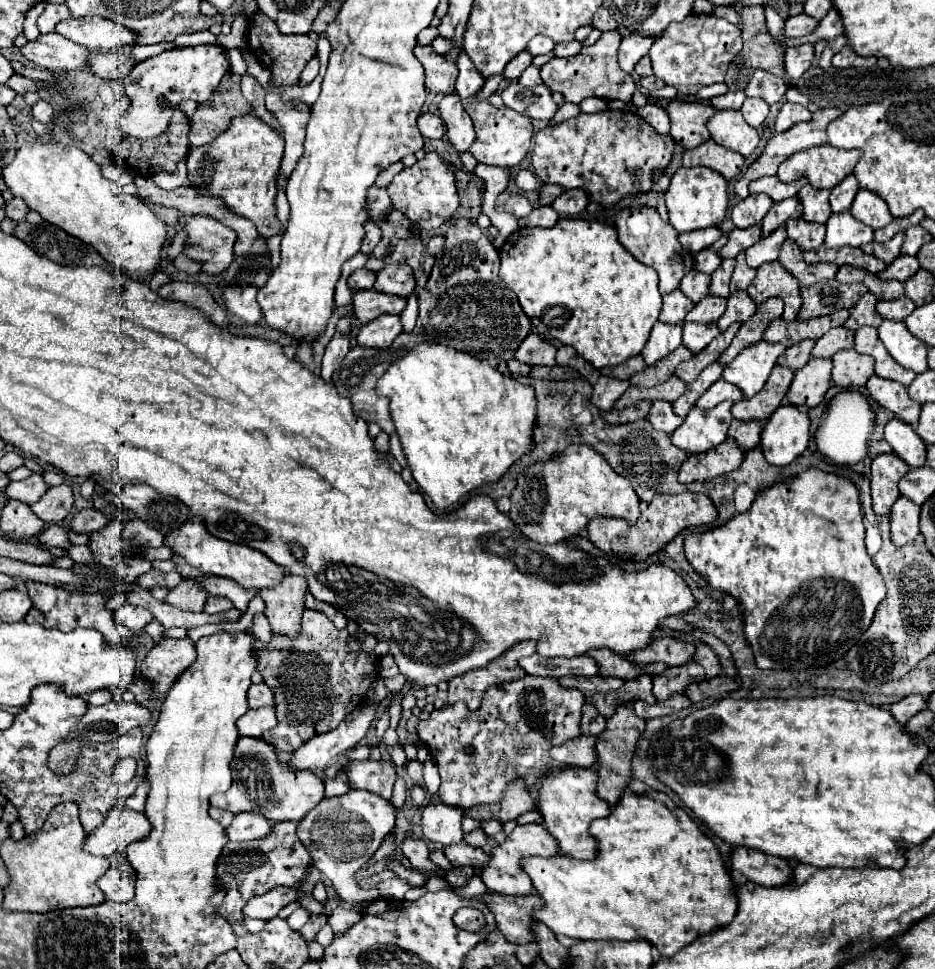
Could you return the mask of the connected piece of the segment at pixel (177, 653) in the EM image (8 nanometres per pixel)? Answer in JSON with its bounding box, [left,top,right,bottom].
[140,639,196,699]

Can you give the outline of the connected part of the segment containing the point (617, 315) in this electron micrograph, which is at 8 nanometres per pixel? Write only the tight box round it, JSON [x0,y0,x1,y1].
[500,219,662,369]

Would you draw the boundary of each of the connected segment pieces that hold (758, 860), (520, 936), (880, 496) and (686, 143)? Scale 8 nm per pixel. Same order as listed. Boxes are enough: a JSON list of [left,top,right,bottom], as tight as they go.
[[730,847,792,885],[484,893,544,943],[870,453,908,515],[668,99,714,149]]

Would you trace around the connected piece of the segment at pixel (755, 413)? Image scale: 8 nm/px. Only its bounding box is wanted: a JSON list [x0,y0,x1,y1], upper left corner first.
[732,365,794,421]

